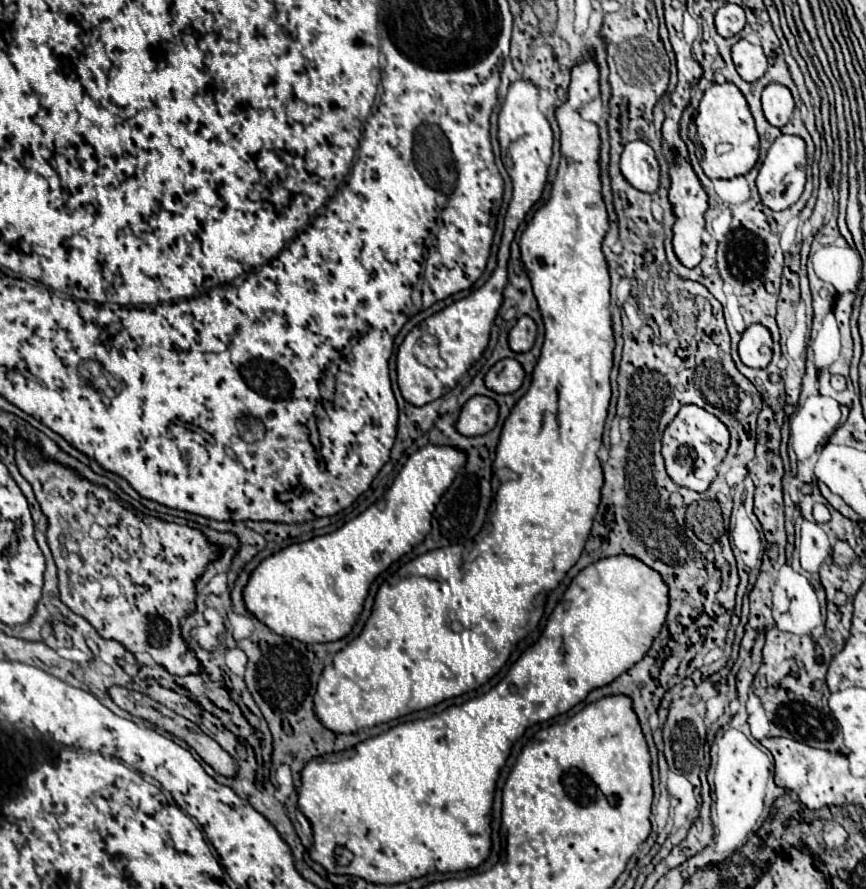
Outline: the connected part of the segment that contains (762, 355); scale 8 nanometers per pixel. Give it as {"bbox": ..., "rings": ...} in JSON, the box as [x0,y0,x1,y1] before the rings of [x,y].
{"bbox":[738,324,772,368],"rings":[[[752,324],[744,330],[738,354],[742,362],[750,368],[766,368],[772,358],[772,336],[770,330],[762,324]]]}

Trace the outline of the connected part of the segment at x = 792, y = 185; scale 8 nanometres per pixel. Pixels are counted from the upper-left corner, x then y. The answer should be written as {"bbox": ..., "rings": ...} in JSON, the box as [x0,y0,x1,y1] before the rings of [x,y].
{"bbox":[756,134,806,210],"rings":[[[788,134],[778,136],[774,144],[770,146],[766,160],[762,162],[762,168],[756,178],[756,186],[758,186],[762,202],[772,210],[784,210],[800,198],[804,184],[806,184],[806,144],[804,140],[800,136],[788,136]]]}

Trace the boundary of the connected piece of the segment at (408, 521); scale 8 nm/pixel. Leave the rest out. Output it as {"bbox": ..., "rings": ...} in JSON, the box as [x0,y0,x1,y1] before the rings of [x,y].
{"bbox":[244,446,466,644],"rings":[[[424,446],[414,452],[408,462],[402,466],[394,484],[388,488],[385,495],[364,510],[354,520],[346,522],[340,530],[316,536],[302,544],[292,544],[274,556],[266,558],[250,576],[250,582],[244,588],[244,602],[248,610],[264,622],[270,630],[280,636],[296,638],[306,644],[320,642],[336,642],[352,632],[356,618],[364,610],[364,600],[368,596],[370,584],[400,556],[410,552],[416,544],[420,544],[430,532],[432,514],[426,506],[426,500],[440,498],[446,488],[452,484],[456,472],[466,462],[466,452],[452,446]]]}

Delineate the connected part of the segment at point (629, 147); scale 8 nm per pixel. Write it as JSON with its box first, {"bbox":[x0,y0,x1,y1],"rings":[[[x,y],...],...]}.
{"bbox":[620,140,660,192],"rings":[[[634,140],[624,146],[620,170],[624,178],[640,192],[656,192],[660,186],[660,168],[656,154],[642,140]]]}

